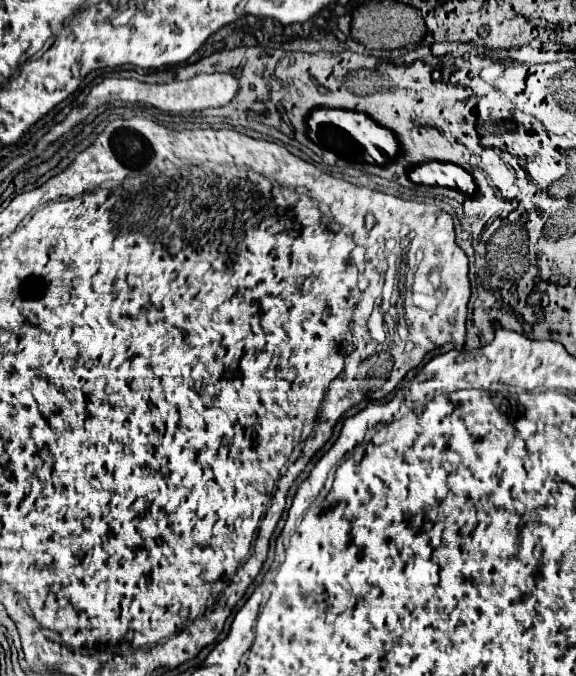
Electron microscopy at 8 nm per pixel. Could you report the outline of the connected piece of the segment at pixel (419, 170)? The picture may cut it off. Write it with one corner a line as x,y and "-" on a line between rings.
422,162
416,168
408,172
408,178
414,184
426,184
426,186
446,186
446,188
458,188
466,194
474,194
476,184
470,178
470,174
450,162

